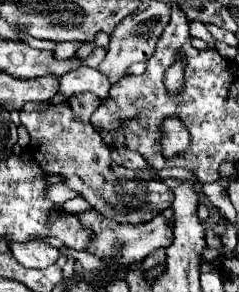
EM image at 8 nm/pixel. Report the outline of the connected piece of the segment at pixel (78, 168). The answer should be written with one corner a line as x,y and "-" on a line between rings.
28,102
19,111
19,117
21,124
30,132
28,150
32,158
42,166
42,170
46,170
48,174
64,176
64,184
80,192
80,196
84,196
100,214
122,224
142,224
170,208
172,190
164,182
142,178
118,180
116,184
108,182
110,150
102,144
102,138
90,124
74,116
68,102

